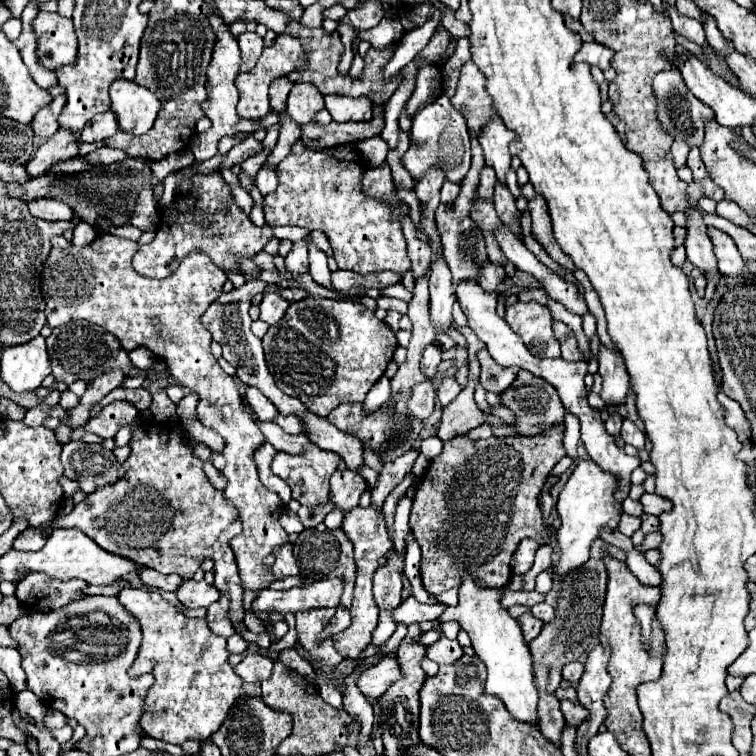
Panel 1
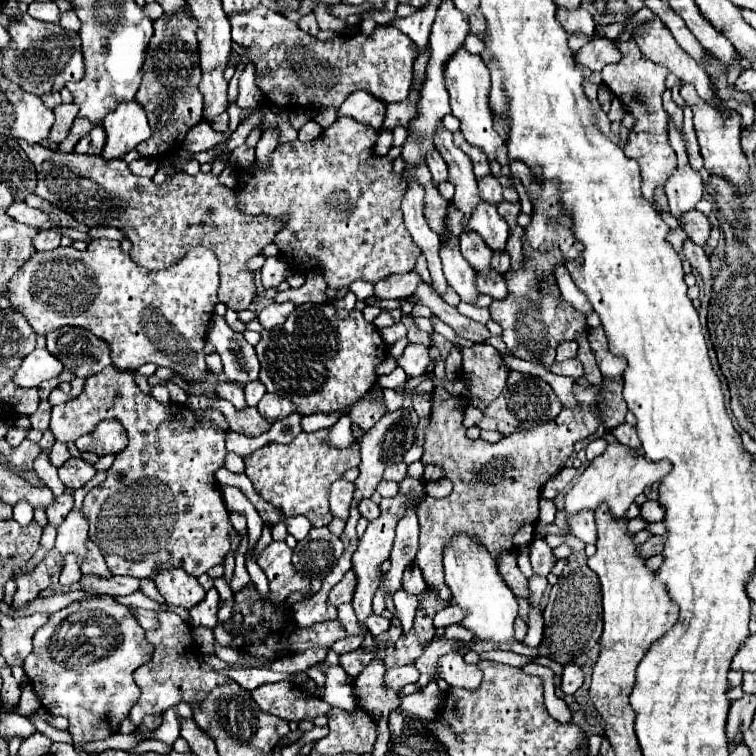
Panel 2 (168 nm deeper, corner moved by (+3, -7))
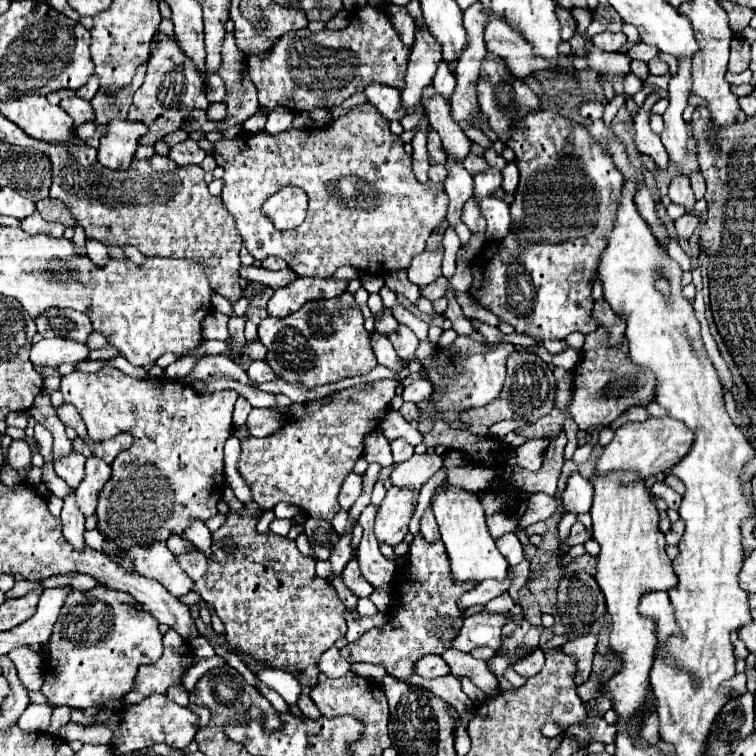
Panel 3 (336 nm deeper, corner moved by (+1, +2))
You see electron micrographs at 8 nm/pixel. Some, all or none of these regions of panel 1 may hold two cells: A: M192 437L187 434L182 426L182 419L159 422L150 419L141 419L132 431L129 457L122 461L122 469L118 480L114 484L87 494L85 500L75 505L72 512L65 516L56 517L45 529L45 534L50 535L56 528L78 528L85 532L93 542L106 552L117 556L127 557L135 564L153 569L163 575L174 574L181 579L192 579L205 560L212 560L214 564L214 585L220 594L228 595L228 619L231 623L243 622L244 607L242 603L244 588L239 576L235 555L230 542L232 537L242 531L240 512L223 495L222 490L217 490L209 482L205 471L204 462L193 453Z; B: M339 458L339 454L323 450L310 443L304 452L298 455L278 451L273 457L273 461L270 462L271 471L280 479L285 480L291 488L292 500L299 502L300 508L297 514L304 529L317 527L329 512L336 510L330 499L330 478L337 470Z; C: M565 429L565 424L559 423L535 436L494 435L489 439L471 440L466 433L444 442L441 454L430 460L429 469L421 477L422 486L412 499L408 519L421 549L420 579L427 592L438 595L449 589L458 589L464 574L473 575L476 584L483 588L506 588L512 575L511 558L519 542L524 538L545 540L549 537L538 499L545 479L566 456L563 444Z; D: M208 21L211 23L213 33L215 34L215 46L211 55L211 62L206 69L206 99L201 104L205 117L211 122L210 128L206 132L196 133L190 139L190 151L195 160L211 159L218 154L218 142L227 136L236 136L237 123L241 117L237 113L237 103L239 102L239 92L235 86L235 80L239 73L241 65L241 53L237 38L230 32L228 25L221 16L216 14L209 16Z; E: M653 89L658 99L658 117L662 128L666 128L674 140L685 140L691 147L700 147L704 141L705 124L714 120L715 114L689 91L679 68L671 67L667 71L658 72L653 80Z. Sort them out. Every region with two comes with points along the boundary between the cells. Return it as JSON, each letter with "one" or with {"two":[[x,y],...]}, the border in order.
{"A":"one","B":{"two":[[329,498],[324,504],[320,504],[315,508],[310,508],[307,505],[300,506]]},"C":"one","D":"one","E":"one"}

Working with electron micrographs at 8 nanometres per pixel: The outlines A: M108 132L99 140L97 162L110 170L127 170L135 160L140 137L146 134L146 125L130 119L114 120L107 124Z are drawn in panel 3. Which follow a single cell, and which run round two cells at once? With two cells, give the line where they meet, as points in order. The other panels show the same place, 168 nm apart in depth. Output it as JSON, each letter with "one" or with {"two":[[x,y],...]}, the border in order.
{"A":"one"}

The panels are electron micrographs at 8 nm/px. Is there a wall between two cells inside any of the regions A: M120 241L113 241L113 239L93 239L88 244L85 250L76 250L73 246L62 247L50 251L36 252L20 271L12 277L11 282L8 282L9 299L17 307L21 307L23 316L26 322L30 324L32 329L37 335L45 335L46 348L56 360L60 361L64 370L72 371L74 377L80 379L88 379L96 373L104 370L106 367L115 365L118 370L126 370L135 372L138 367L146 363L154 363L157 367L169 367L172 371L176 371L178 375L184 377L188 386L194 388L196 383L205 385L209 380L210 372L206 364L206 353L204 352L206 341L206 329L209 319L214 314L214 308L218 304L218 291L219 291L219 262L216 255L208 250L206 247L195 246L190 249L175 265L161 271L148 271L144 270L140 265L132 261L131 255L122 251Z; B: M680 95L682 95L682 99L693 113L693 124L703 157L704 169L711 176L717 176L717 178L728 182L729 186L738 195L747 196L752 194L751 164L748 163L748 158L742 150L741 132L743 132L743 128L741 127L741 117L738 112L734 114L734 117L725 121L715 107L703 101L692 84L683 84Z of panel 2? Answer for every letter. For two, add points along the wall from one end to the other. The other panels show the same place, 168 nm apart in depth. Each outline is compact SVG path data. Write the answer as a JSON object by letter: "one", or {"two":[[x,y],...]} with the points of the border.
{"A":{"two":[[45,335],[62,325],[86,328],[99,336],[107,344],[113,363]]},"B":"one"}

